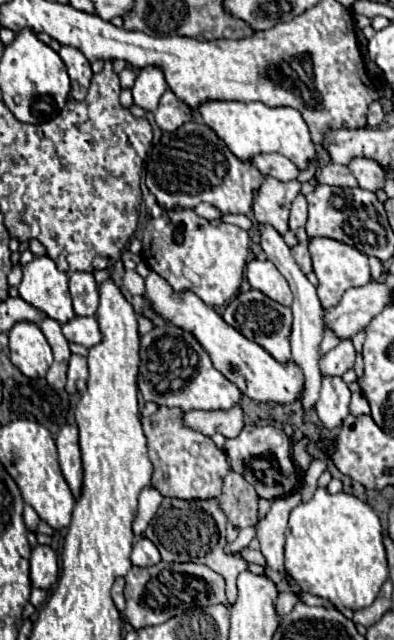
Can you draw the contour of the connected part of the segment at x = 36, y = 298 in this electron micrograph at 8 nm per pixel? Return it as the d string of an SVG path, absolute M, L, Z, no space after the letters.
M48 255L34 257L22 269L24 277L18 285L20 297L58 323L70 321L74 311L68 291L68 275L62 273Z

